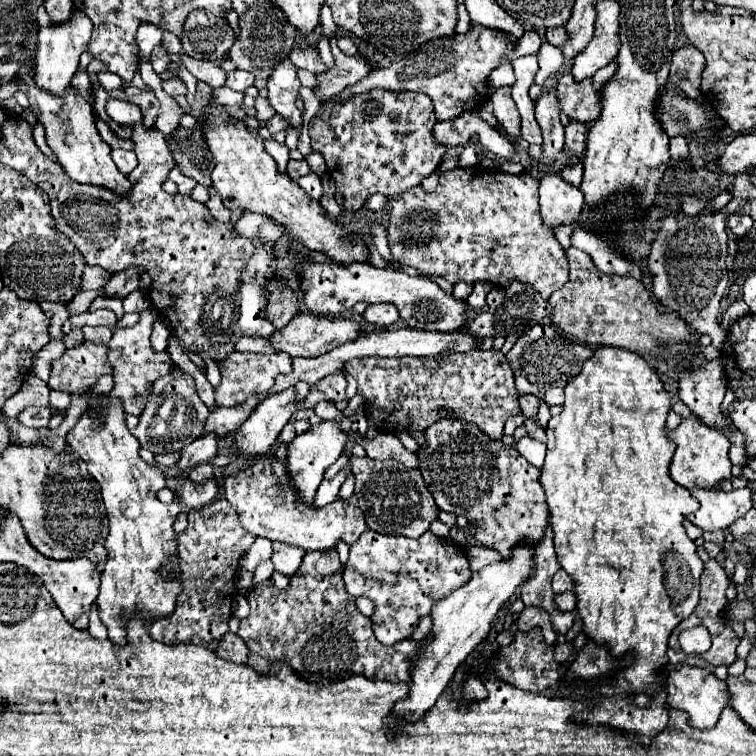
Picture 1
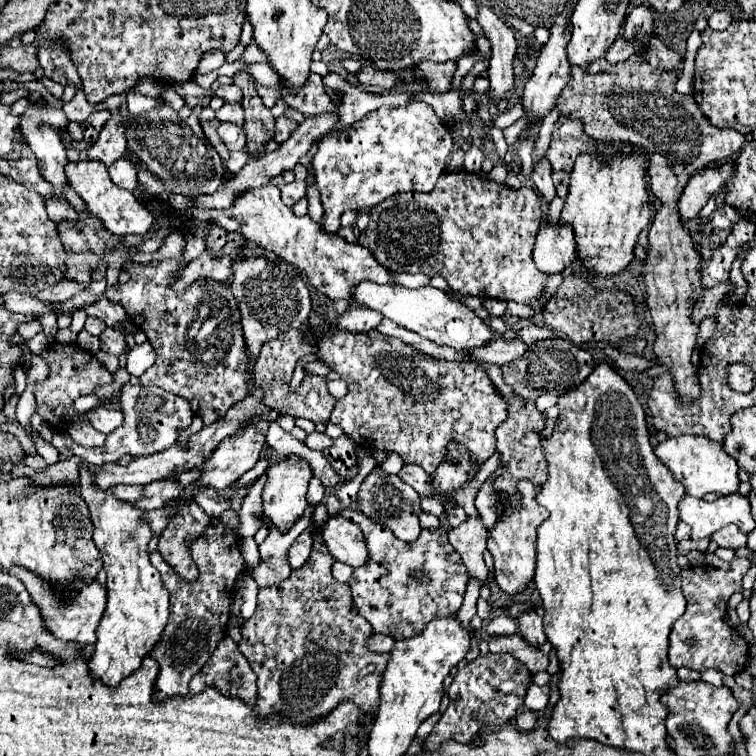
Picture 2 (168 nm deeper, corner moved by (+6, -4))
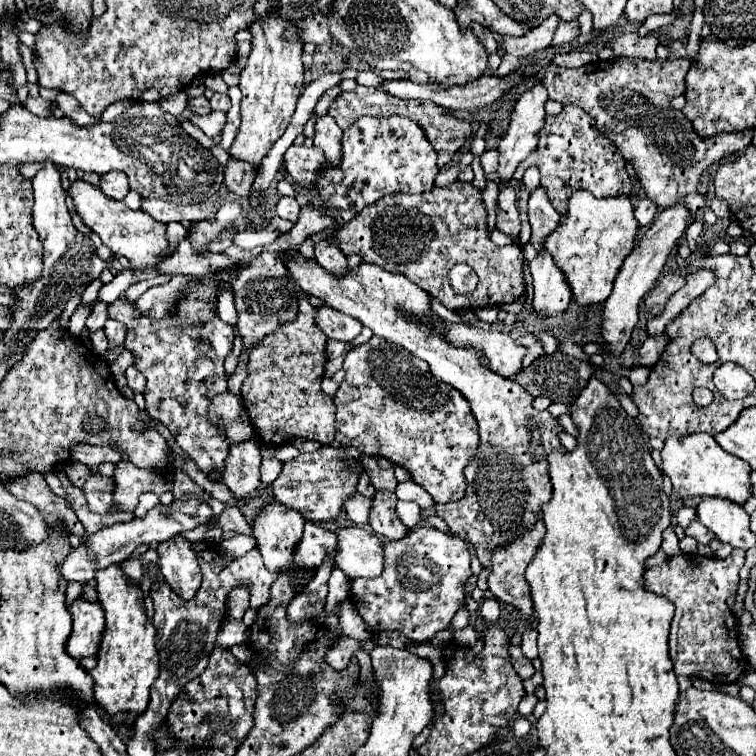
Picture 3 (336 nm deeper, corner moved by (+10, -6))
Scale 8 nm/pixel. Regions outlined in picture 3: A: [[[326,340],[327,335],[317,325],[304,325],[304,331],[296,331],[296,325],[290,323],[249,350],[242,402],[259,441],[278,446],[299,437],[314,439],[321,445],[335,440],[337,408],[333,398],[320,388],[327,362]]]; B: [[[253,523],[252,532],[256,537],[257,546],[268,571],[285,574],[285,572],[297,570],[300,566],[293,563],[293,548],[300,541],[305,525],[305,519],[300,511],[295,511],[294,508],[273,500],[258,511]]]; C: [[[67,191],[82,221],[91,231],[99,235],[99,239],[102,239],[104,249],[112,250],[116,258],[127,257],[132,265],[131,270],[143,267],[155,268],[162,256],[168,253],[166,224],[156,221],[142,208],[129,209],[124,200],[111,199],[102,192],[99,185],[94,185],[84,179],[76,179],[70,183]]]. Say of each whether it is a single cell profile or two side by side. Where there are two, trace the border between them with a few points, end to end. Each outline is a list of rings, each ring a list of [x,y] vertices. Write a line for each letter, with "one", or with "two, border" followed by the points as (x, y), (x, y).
A: one
B: one
C: one

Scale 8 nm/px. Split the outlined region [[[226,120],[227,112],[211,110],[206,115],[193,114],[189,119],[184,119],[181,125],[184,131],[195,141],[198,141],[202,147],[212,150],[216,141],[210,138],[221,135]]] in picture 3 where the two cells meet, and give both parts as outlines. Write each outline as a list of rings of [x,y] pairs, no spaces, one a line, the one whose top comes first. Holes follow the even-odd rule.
[[[211,110],[206,115],[193,114],[189,121],[200,127],[208,137],[216,137],[221,135],[222,129],[227,120],[227,112],[220,110]]]
[[[184,119],[181,123],[182,128],[184,128],[184,131],[188,133],[195,141],[198,141],[202,147],[212,150],[212,147],[216,145],[216,141],[214,139],[210,139],[208,135],[204,134],[204,131],[200,129],[200,127],[197,127],[192,123],[192,121],[189,121],[189,119]]]

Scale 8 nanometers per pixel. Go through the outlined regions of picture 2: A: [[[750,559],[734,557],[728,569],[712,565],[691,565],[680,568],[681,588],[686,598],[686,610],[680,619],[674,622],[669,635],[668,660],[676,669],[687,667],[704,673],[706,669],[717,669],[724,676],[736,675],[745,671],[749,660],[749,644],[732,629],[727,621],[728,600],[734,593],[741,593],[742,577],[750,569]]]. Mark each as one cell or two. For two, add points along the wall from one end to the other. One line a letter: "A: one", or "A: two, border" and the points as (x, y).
A: one

